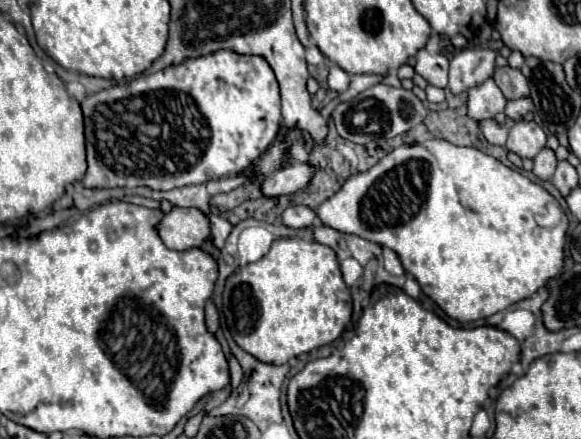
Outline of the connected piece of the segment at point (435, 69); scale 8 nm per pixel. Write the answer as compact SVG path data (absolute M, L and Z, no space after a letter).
M420 49L416 53L414 71L426 79L428 85L446 87L448 85L448 59L442 53L428 53Z

